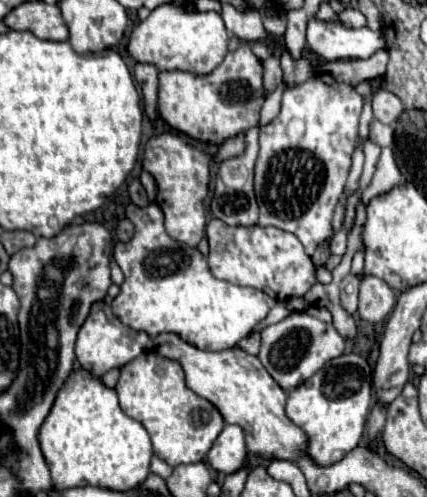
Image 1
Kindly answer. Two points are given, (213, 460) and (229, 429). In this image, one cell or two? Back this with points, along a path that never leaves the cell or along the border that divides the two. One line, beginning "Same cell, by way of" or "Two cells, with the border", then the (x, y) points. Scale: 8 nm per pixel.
Same cell, by way of (220, 461), (224, 440)

